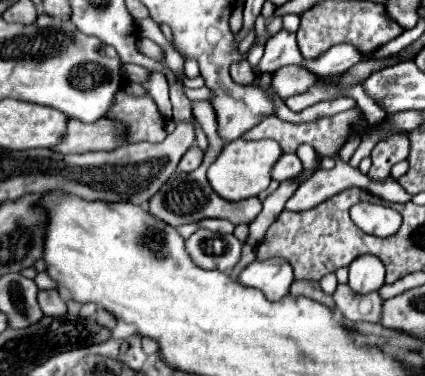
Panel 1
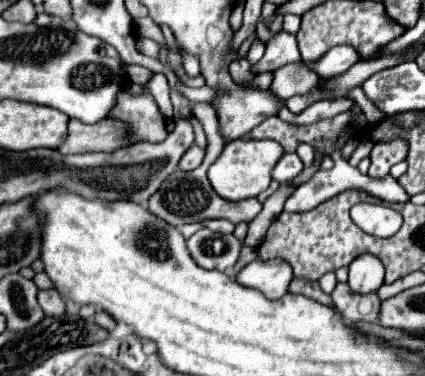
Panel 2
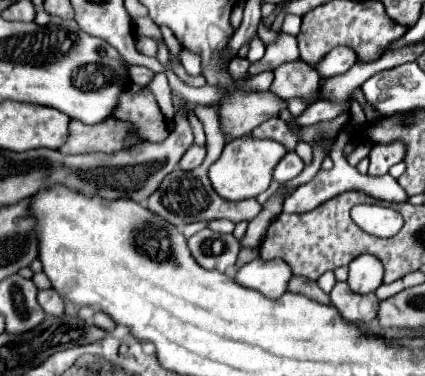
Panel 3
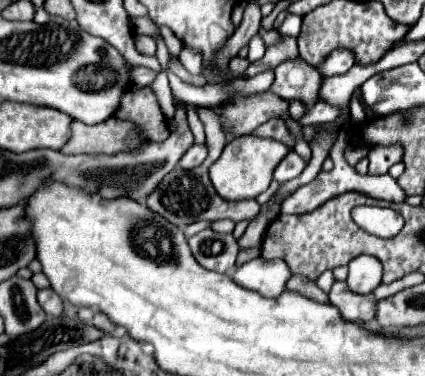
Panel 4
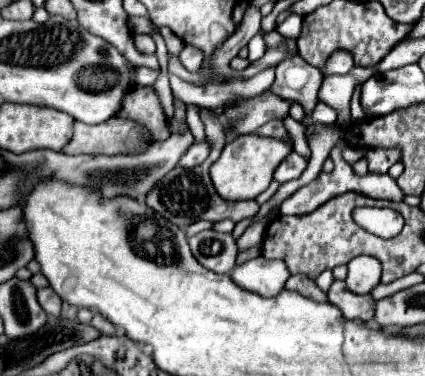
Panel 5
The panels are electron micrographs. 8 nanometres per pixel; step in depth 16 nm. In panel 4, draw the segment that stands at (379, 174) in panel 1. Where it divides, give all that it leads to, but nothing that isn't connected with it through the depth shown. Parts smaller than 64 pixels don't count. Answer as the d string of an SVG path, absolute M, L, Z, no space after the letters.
M372 148L368 152L368 160L370 160L370 172L386 174L392 164L400 162L400 148Z

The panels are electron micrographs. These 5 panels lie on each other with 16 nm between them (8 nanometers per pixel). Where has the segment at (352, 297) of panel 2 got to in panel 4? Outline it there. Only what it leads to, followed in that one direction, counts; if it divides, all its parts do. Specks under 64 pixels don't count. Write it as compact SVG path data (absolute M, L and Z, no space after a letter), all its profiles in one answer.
M334 282L332 290L328 292L330 302L342 312L346 320L362 320L370 322L376 314L376 298L372 294L354 294L348 290L346 282Z

